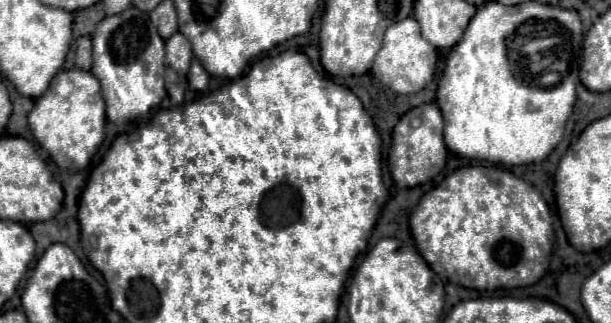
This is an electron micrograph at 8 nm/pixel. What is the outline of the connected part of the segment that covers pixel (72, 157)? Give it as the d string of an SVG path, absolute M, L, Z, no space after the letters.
M79 68L61 70L55 74L49 90L35 100L35 106L29 112L29 126L35 140L43 150L49 152L59 168L69 172L87 168L89 160L105 138L105 122L105 102L99 80L91 72Z

